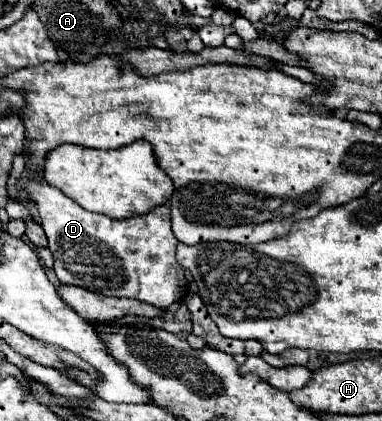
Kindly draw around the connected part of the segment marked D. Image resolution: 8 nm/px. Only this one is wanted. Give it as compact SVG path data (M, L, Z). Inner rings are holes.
M27 179L25 189L37 201L41 227L55 259L53 271L61 283L107 297L137 299L159 309L183 299L187 279L175 259L179 241L171 231L169 205L161 205L145 217L133 217L133 221L113 221L111 217L85 211L79 203L47 183Z

